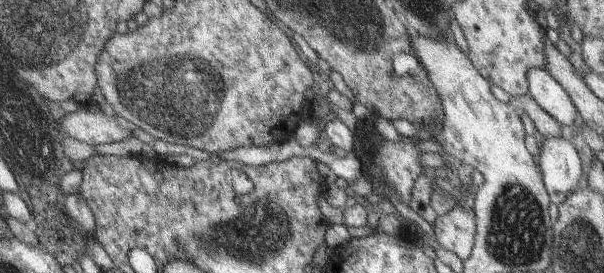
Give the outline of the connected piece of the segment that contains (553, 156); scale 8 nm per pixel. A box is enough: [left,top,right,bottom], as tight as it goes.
[538,134,582,205]

